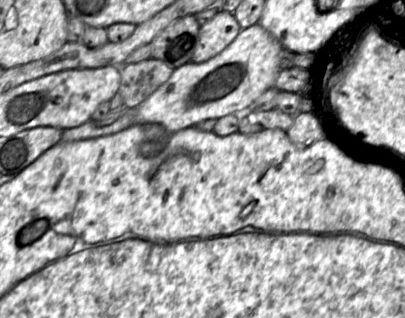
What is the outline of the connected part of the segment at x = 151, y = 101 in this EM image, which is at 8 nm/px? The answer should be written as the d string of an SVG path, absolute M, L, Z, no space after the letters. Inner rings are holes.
M259 23L242 29L221 53L203 62L188 62L174 69L170 78L136 107L134 124L158 123L175 133L206 119L219 119L229 114L244 114L266 90L273 87L280 70L281 43Z

